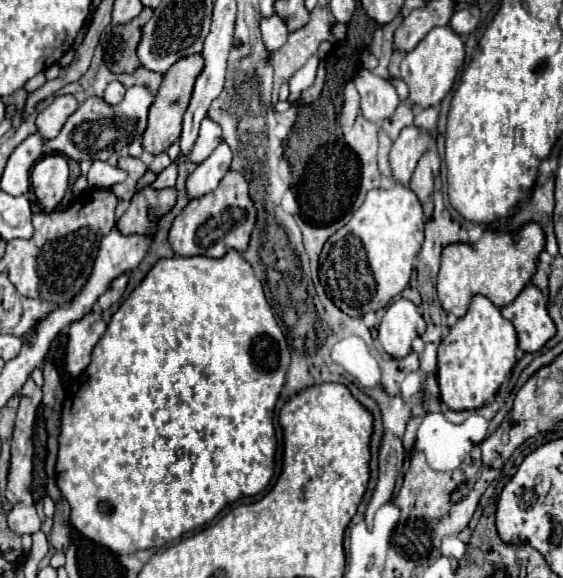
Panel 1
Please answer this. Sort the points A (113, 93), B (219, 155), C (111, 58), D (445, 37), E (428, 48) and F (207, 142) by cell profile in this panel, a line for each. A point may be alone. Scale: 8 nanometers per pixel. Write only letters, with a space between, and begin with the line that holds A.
A
B
C
D E
F

